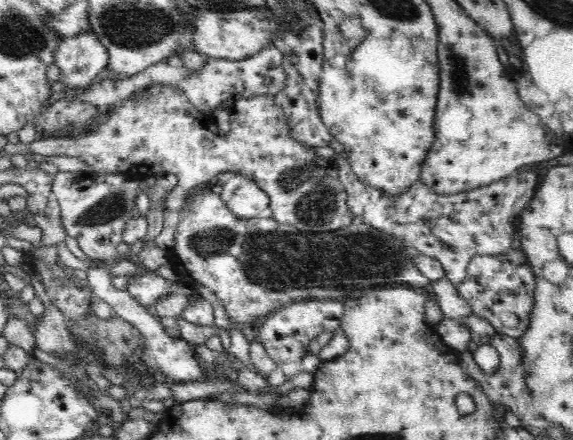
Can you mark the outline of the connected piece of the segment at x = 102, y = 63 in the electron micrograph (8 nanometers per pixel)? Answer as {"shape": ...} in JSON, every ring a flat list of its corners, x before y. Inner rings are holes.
{"shape":[[91,32,81,33,61,41,54,66,61,72,60,82,66,88,86,88,95,77,108,68,109,53]]}

